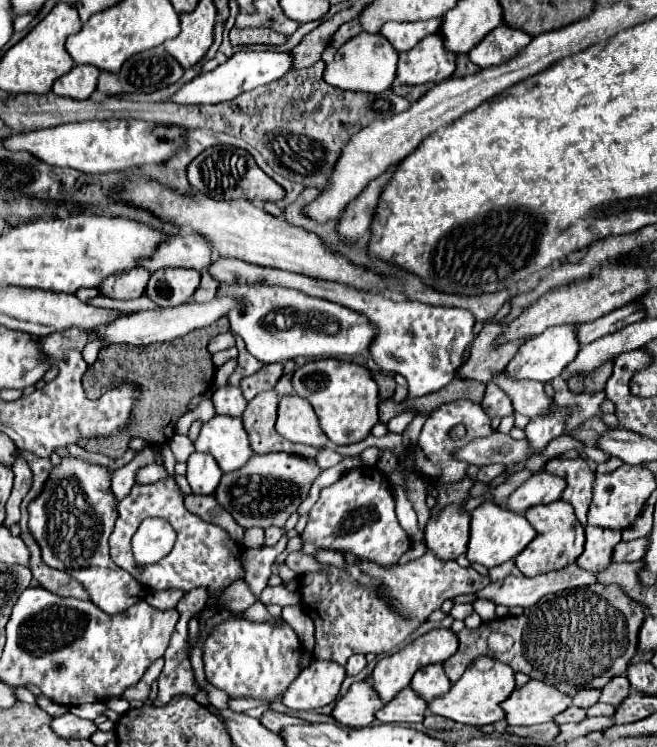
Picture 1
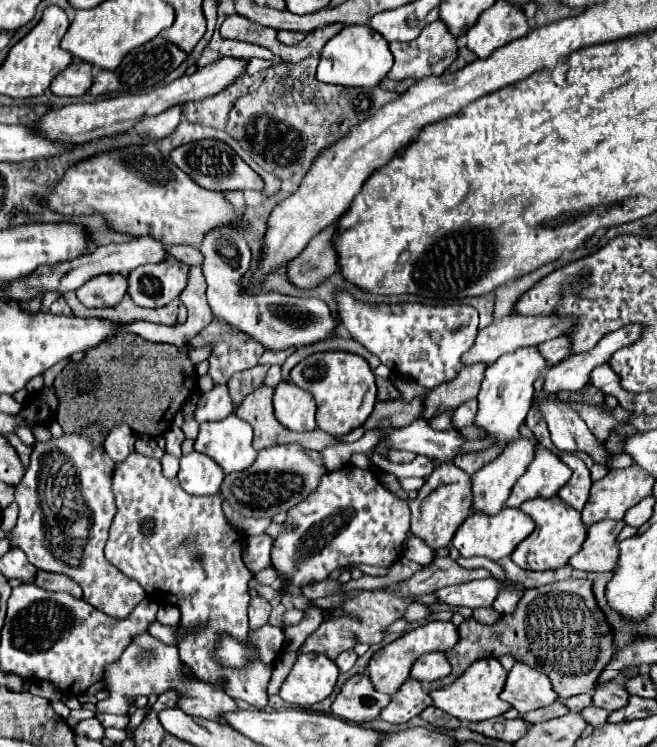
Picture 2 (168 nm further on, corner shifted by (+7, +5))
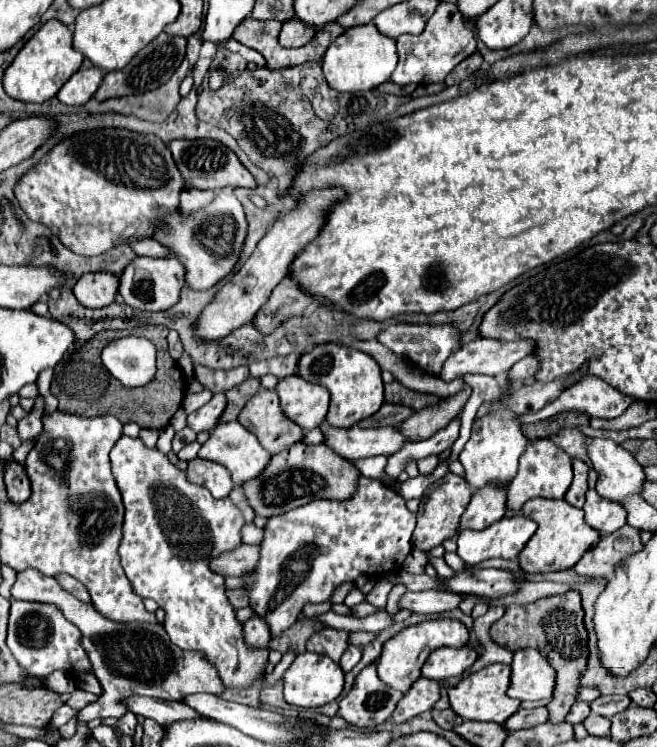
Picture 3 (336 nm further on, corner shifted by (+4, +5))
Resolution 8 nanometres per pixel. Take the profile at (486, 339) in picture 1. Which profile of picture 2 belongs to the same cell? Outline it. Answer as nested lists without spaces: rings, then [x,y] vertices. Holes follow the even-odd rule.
[[[484,364],[464,366],[452,382],[444,382],[438,388],[430,390],[424,398],[424,414],[420,414],[420,418],[434,418],[436,414],[442,414],[448,408],[458,408],[466,400],[476,398],[480,382],[484,380],[484,370]]]

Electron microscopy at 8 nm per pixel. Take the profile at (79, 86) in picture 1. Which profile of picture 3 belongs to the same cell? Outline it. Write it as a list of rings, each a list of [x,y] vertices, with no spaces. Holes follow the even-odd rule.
[[[81,68],[63,84],[63,88],[57,92],[57,98],[67,106],[81,106],[95,94],[101,80],[103,72],[99,68]]]

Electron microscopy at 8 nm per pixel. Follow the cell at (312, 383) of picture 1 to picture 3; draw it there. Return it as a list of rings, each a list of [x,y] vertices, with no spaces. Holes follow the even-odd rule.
[[[337,342],[319,344],[299,358],[297,374],[311,384],[325,386],[331,394],[331,406],[325,422],[335,428],[351,428],[357,422],[373,416],[383,404],[383,380],[377,362],[359,350],[341,346]]]

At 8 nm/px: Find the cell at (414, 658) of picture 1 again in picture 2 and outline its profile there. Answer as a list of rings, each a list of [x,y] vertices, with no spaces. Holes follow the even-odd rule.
[[[428,622],[428,624],[424,624],[416,630],[404,632],[398,640],[394,640],[388,646],[380,648],[372,656],[372,660],[368,664],[370,680],[372,680],[372,684],[378,692],[396,694],[400,690],[400,686],[406,682],[406,678],[410,674],[410,668],[416,662],[416,658],[420,658],[426,652],[434,652],[434,650],[446,650],[448,652],[456,642],[458,642],[458,630],[452,622]]]

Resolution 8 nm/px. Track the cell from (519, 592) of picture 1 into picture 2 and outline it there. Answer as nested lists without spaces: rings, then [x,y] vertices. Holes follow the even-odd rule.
[[[494,578],[486,580],[474,580],[468,584],[458,584],[458,586],[446,586],[434,592],[440,604],[448,606],[466,606],[466,608],[480,608],[480,606],[492,606],[496,594],[500,592],[502,584]]]

